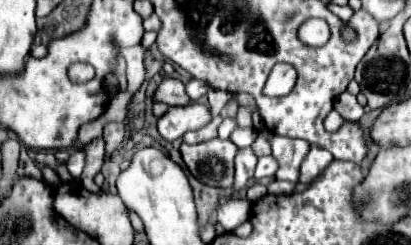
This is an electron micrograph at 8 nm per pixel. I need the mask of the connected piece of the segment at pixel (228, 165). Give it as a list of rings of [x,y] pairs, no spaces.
[[[211,139],[197,145],[181,143],[181,155],[195,179],[213,187],[233,185],[233,159],[237,147],[231,141]]]

